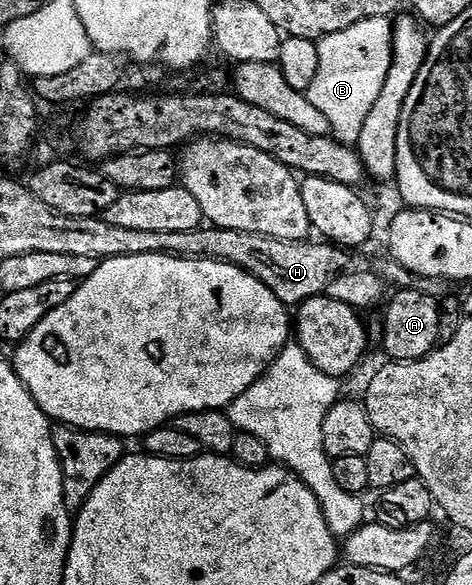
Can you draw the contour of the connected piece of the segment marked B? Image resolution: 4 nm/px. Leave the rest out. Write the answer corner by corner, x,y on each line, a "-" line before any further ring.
372,17
363,19
347,31
332,33
317,41
317,54
319,55
319,71
315,75
315,83
307,86
307,96
311,103
323,115
327,115
332,136
344,145
356,146
359,135
363,131
363,123
367,123
367,115
371,115
371,109
375,107
375,101
383,91
383,85
387,83
387,71
391,71
393,62
393,21
387,17

